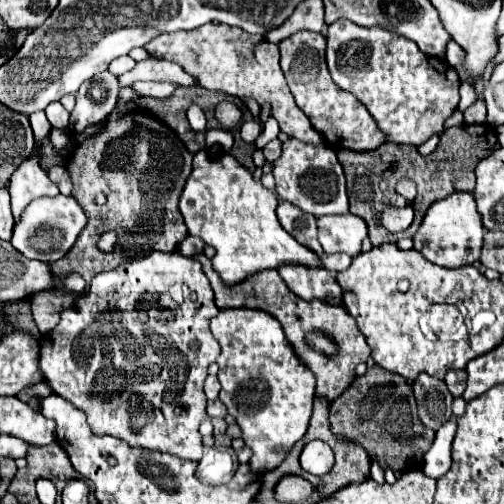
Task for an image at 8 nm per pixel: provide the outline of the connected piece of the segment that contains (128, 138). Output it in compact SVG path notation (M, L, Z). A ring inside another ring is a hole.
M142 111L122 117L110 115L106 127L78 147L66 169L74 185L72 195L82 205L88 223L66 257L50 263L56 275L74 271L90 281L102 271L116 269L120 263L146 257L152 251L176 251L188 235L178 199L192 171L192 155L174 131L152 115ZM110 229L118 231L118 247L112 253L102 253L96 249L96 241Z

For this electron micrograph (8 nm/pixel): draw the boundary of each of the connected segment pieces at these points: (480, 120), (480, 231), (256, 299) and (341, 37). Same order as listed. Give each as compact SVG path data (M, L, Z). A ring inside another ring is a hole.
M476 95L474 105L470 105L464 113L464 123L466 125L482 125L486 123L487 110L485 101L482 95Z
M454 193L428 207L422 225L412 241L414 241L414 249L430 263L456 269L456 267L478 263L478 255L482 251L482 237L484 237L484 227L476 211L472 193Z
M204 253L194 255L194 259L198 259L202 263L202 269L204 269L206 277L212 283L212 289L216 293L216 307L218 309L236 309L236 307L260 309L260 311L270 313L272 317L276 317L282 323L282 329L286 333L286 339L294 347L296 355L302 357L304 365L308 365L314 371L314 375L316 375L316 381L318 381L316 395L326 397L328 401L334 401L336 397L340 397L346 391L346 387L350 387L350 383L356 379L356 371L354 371L356 365L358 363L364 363L370 357L370 349L366 347L364 335L358 331L354 319L350 315L346 315L346 309L344 307L332 307L332 305L328 305L324 301L318 301L318 299L312 299L312 301L300 299L298 295L294 295L286 287L284 279L274 269L268 269L268 271L262 271L262 273L254 273L254 275L246 277L244 281L236 283L234 287L230 287L230 285L226 285L218 277L218 273L214 271L210 259ZM312 331L326 333L338 345L336 355L328 357L328 355L324 355L320 351L314 351L308 345L308 339L306 339Z
M338 21L334 25L328 25L326 41L328 41L326 61L328 61L328 71L334 83L340 89L352 93L368 109L368 113L376 119L378 127L382 127L382 131L390 135L392 143L420 145L428 141L432 135L442 135L446 131L444 123L458 109L458 101L460 101L460 95L458 95L460 79L452 67L450 67L450 79L448 79L446 73L434 67L432 57L422 53L414 41L380 27L366 29L350 21Z

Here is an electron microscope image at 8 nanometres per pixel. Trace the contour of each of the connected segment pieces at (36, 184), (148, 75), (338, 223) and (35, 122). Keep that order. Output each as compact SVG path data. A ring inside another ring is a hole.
M32 151L30 159L18 167L18 171L10 179L10 197L12 197L12 213L18 221L18 215L24 207L36 197L56 197L60 191L56 183L48 179L48 173L36 163L36 151Z
M144 59L138 61L136 67L124 75L118 77L122 87L128 87L136 81L160 81L160 83L172 83L178 87L198 87L198 81L186 73L178 63L164 61L164 59Z
M322 215L318 217L318 239L324 253L348 253L358 255L360 245L366 239L366 223L358 215Z
M38 111L36 115L30 115L30 123L32 123L32 129L34 129L34 135L36 135L36 141L44 139L48 133L50 133L50 123L46 119L46 113L44 111Z

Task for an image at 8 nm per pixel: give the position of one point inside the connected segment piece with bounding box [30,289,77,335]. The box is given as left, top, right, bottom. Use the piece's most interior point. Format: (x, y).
(46, 307)

